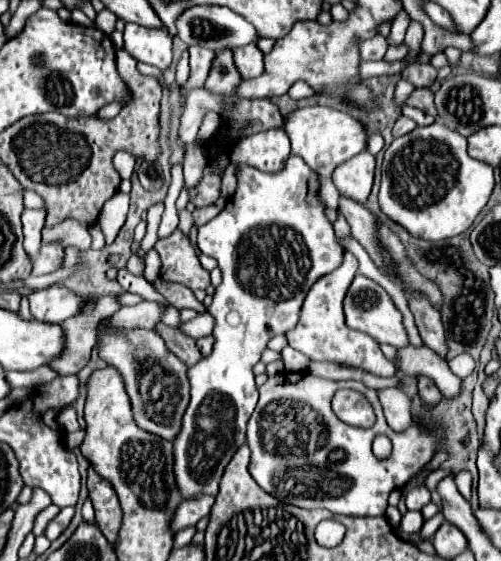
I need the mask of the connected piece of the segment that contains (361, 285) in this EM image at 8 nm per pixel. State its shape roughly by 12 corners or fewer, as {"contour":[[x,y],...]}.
{"contour":[[355,275],[343,313],[351,329],[409,345],[403,315],[381,285]]}

